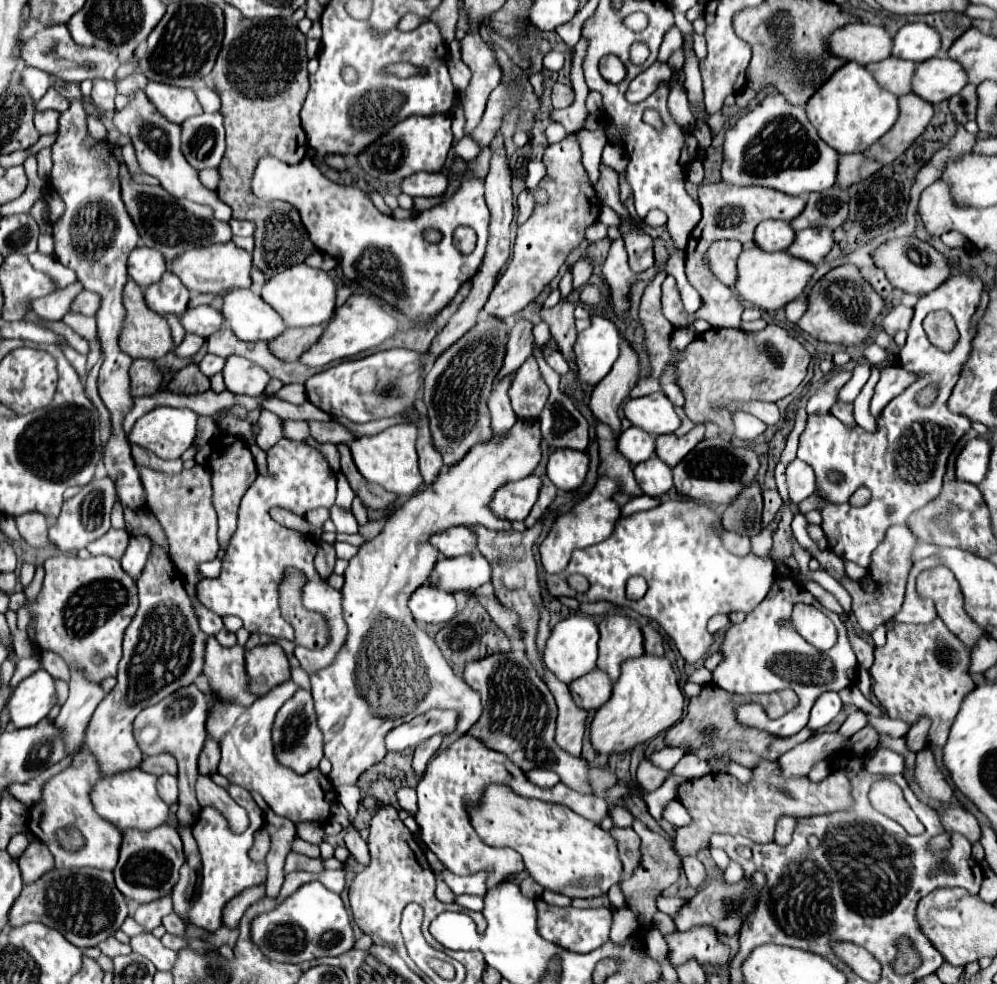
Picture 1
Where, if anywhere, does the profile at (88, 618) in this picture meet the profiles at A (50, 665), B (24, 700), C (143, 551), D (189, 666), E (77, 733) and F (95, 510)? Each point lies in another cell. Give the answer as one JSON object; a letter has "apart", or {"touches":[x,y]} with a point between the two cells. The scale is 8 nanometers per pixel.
{"A":{"touches":[56,653]},"B":"apart","C":{"touches":[126,571]},"D":{"touches":[127,627]},"E":{"touches":[84,671]},"F":{"touches":[65,552]}}

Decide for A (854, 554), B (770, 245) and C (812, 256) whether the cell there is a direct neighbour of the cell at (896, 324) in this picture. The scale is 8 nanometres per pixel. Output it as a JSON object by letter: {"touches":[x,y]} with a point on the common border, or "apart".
{"A":{"touches":[912,319]},"B":"apart","C":"apart"}

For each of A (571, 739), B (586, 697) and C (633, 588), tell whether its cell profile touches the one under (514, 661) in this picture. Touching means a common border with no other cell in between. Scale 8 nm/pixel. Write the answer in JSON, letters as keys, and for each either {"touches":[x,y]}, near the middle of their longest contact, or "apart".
{"A":{"touches":[555,722]},"B":"apart","C":"apart"}

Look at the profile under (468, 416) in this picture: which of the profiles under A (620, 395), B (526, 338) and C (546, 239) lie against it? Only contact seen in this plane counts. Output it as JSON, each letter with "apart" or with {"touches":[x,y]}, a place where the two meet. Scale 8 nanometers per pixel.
{"A":"apart","B":{"touches":[505,353]},"C":{"touches":[495,316]}}

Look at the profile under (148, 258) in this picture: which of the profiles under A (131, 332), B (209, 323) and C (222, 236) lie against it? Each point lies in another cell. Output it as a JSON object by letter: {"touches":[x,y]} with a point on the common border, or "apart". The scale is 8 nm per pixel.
{"A":{"touches":[136,283]},"B":"apart","C":{"touches":[158,251]}}

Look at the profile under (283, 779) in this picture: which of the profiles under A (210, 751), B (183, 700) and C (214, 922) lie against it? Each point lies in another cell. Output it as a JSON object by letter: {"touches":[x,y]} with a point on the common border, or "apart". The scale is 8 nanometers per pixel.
{"A":{"touches":[219,750]},"B":{"touches":[207,716]},"C":{"touches":[241,787]}}

